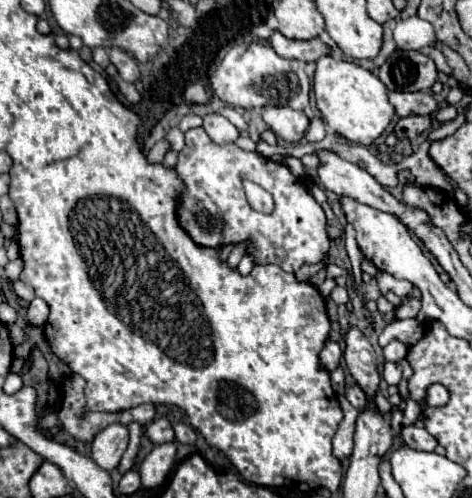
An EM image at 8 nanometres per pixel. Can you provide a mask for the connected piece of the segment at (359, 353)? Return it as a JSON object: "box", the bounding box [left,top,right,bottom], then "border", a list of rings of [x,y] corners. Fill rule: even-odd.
{"box":[344,327,380,399],"border":[[[358,327],[348,329],[344,359],[346,359],[348,371],[352,373],[352,377],[366,391],[366,395],[374,399],[376,387],[380,383],[380,375],[376,371],[376,355],[374,355],[370,341]]]}

